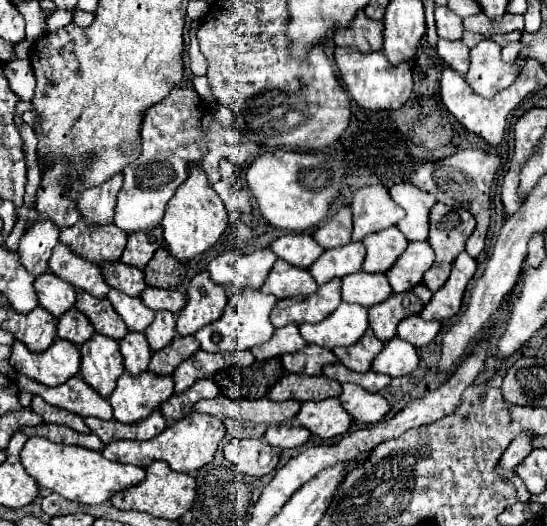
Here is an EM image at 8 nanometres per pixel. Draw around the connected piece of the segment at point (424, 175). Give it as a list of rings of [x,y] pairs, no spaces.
[[[458,150],[454,156],[444,158],[440,162],[422,164],[412,174],[412,184],[434,194],[438,202],[456,208],[466,208],[468,212],[472,212],[472,216],[476,218],[476,230],[466,242],[466,252],[474,258],[484,250],[486,230],[490,226],[490,186],[498,166],[500,158],[496,154],[488,154],[484,150]]]

